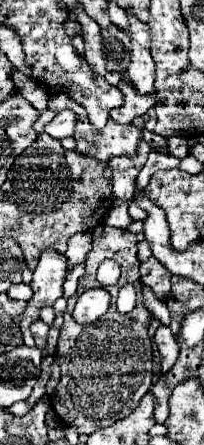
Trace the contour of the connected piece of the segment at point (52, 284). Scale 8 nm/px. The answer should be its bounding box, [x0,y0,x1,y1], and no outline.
[23,251,67,345]

